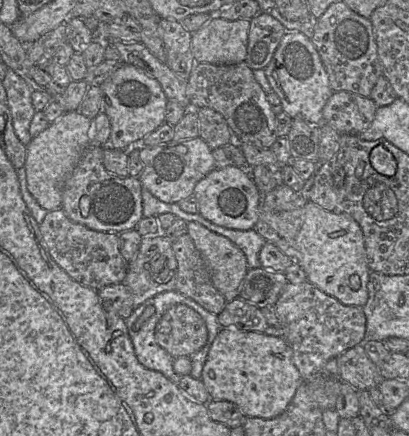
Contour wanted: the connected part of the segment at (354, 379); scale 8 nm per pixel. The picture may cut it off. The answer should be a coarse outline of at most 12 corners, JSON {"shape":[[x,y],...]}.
{"shape":[[362,344],[337,358],[339,378],[356,390],[384,379]]}

